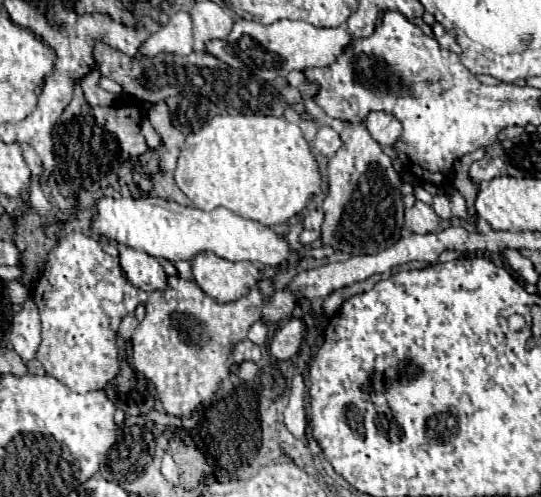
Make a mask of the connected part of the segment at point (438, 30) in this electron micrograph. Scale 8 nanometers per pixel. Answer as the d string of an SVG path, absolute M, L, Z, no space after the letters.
M435 23L433 33L435 33L435 39L439 41L439 45L441 45L441 47L445 47L445 49L449 49L449 51L453 51L453 53L457 53L457 55L461 55L461 47L457 45L455 37L453 37L453 35L449 35L449 33L439 25L439 23Z

